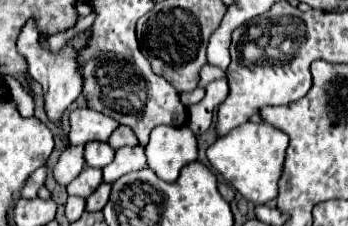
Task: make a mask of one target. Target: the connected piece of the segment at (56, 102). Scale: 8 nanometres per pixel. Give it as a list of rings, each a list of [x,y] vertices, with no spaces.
[[[28,19],[28,23],[24,23],[24,27],[20,29],[20,35],[16,39],[16,47],[18,51],[24,55],[24,59],[28,61],[28,69],[30,75],[42,85],[44,89],[44,111],[48,115],[48,119],[54,125],[62,125],[62,113],[76,101],[76,97],[82,93],[82,77],[80,77],[80,67],[76,63],[76,51],[82,49],[86,45],[86,33],[80,33],[76,37],[72,37],[68,41],[68,45],[58,53],[52,55],[48,49],[40,49],[38,45],[38,31],[36,31],[36,19]]]

